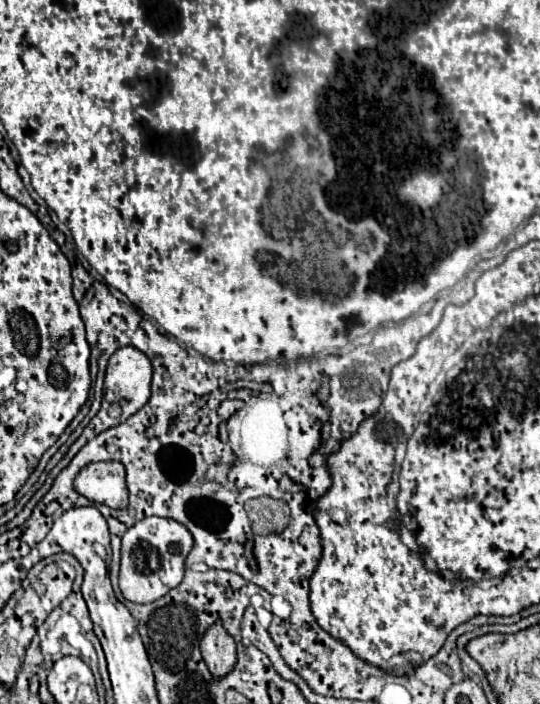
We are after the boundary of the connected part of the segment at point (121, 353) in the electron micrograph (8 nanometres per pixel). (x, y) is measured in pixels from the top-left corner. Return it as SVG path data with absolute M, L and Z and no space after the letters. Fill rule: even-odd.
M133 347L117 349L113 353L113 357L109 359L109 365L107 365L103 405L101 405L99 413L83 429L81 437L69 449L81 449L87 441L95 439L99 433L103 433L103 431L107 431L107 429L127 421L131 415L135 415L149 401L149 395L151 395L151 375L153 375L153 367L151 367L151 361L149 361L149 357L145 353L141 353L139 349L133 349Z

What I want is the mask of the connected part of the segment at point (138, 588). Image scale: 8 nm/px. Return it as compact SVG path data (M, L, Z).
M145 517L125 531L121 539L119 587L127 601L151 603L177 587L183 579L185 557L193 547L193 537L185 525L169 517Z

